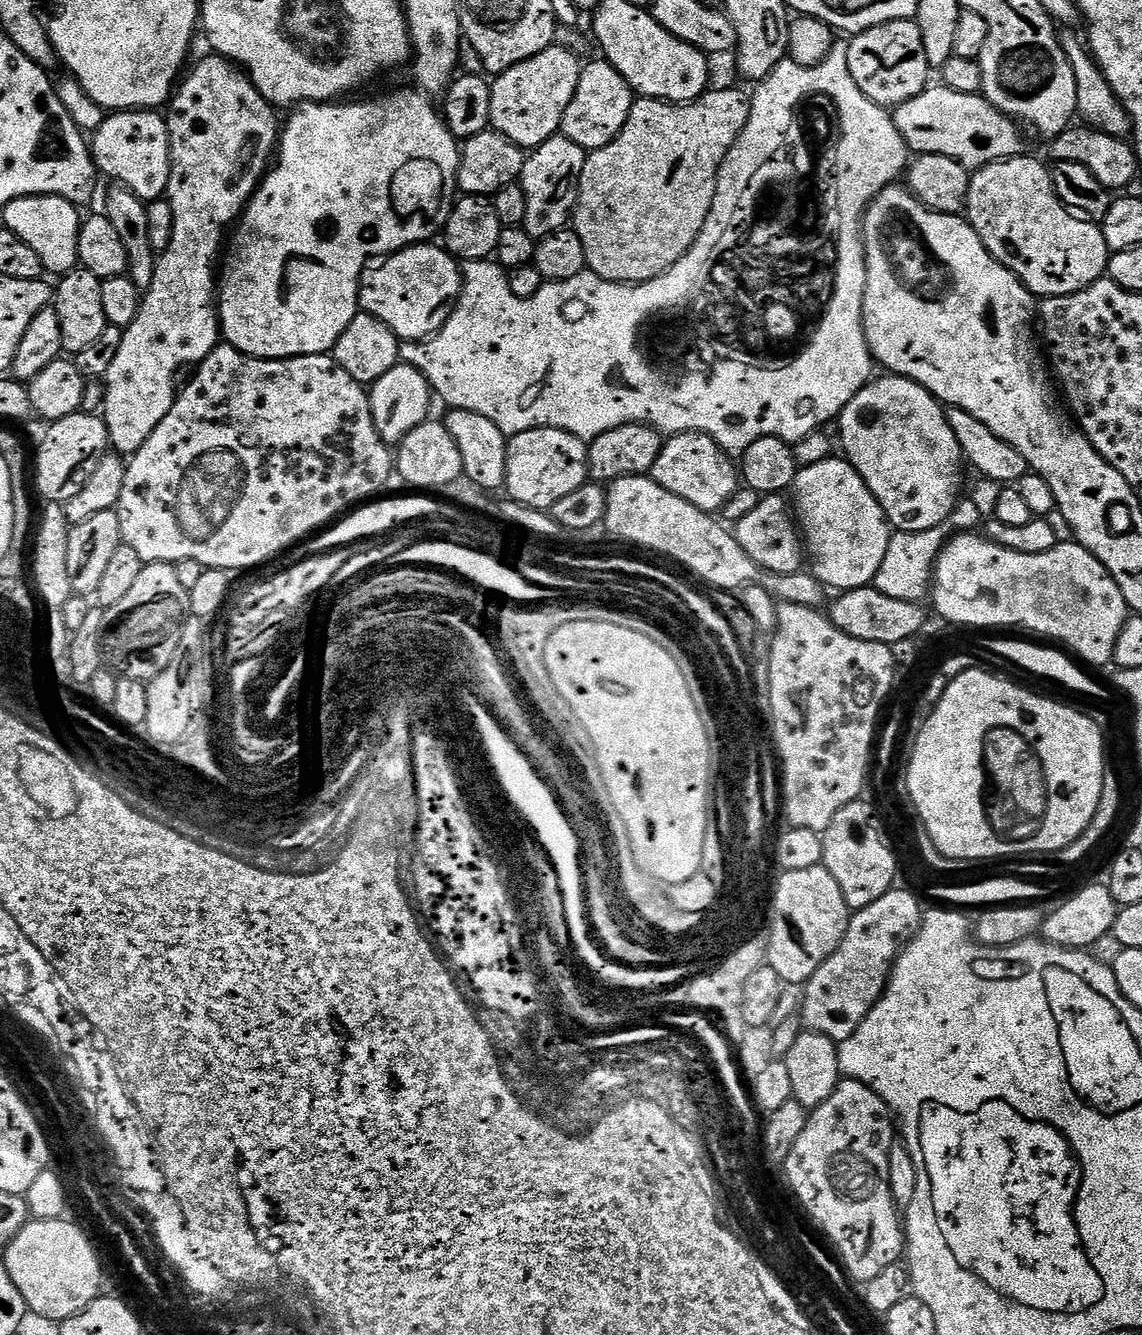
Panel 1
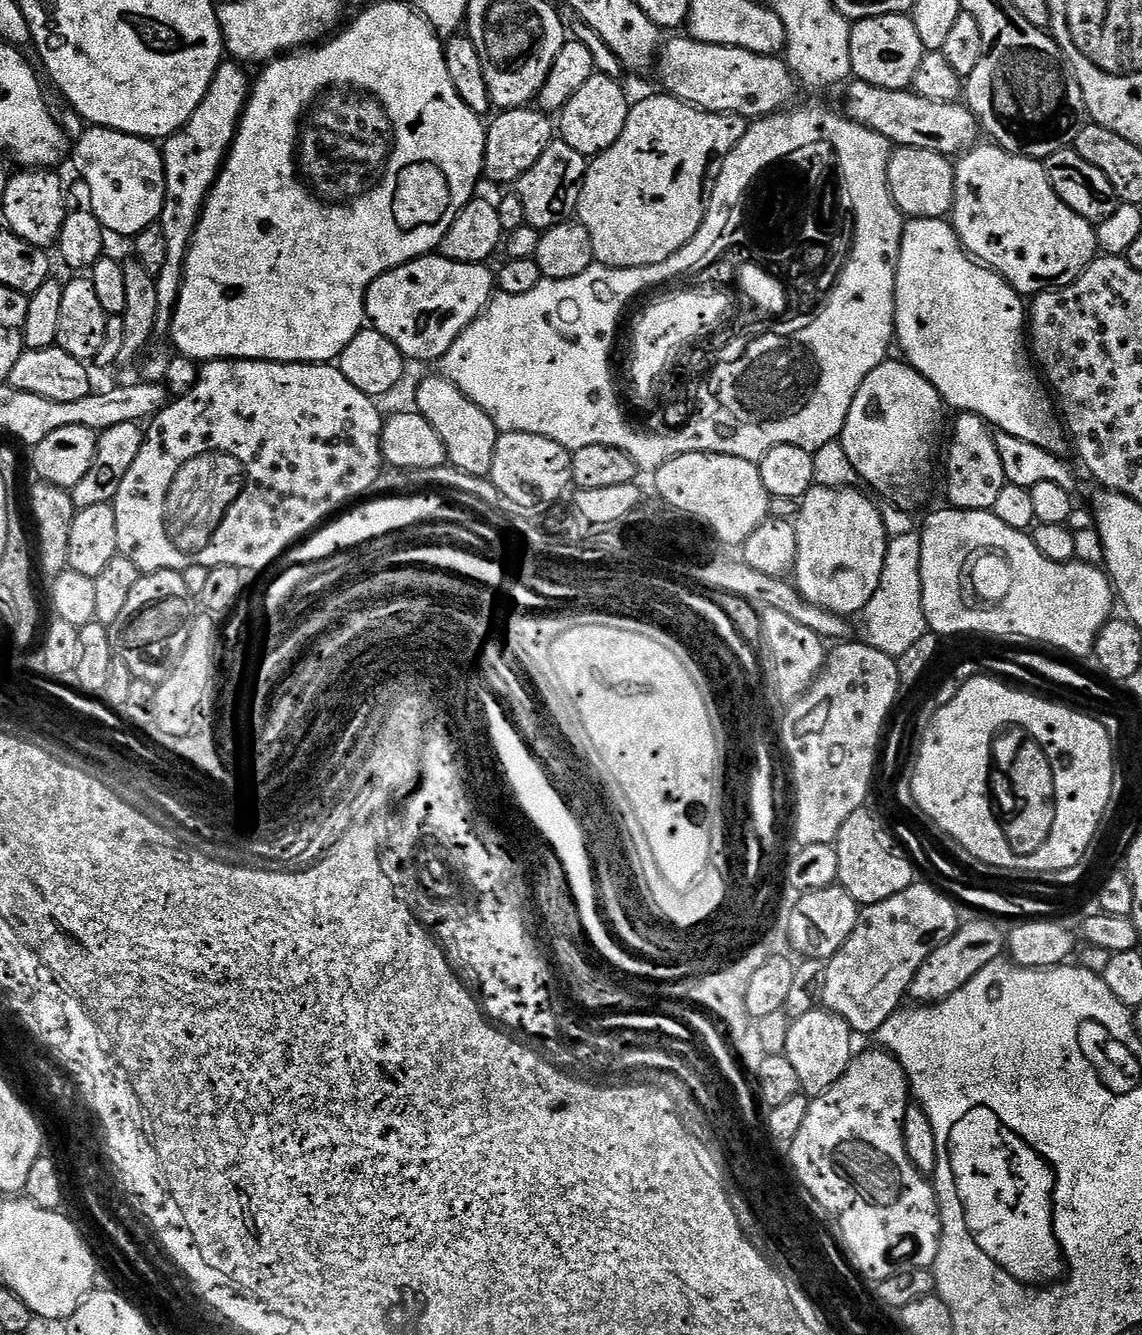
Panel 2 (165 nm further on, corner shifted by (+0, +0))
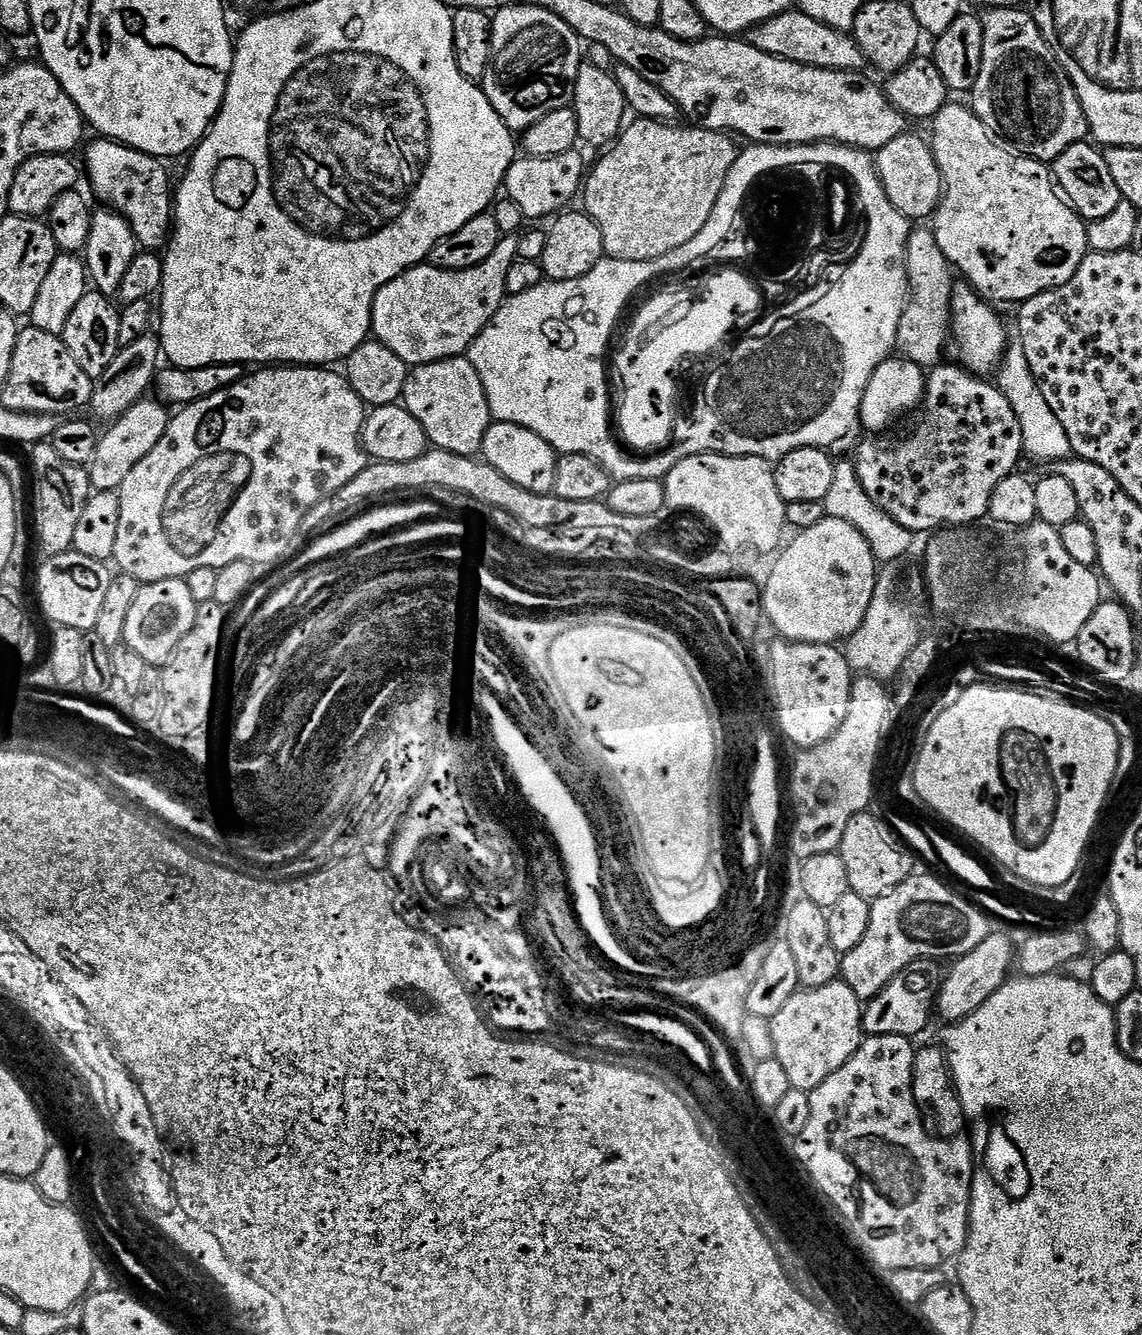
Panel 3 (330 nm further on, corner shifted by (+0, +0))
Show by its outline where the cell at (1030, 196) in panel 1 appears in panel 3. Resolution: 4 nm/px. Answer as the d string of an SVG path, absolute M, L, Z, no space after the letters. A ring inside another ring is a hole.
M955 102L945 104L944 108L938 110L938 114L932 117L930 127L932 127L932 136L930 135L932 153L938 162L940 177L944 180L944 195L940 198L940 207L934 213L934 221L936 220L934 231L936 233L936 244L942 250L944 257L947 258L949 265L959 275L961 272L968 279L965 281L971 287L975 288L981 296L992 302L997 302L996 300L1016 300L1015 302L1023 302L1034 298L1038 294L1042 294L1046 290L1057 288L1066 282L1070 282L1070 278L1074 278L1078 266L1082 266L1085 256L1090 251L1088 246L1088 230L1085 221L1081 220L1080 215L1062 199L1052 179L1049 165L1038 160L1033 160L1030 156L1021 156L1015 151L1009 150L999 139L993 137L983 122L976 117L976 113L972 111L971 107L965 105L963 108L962 105L955 104Z

